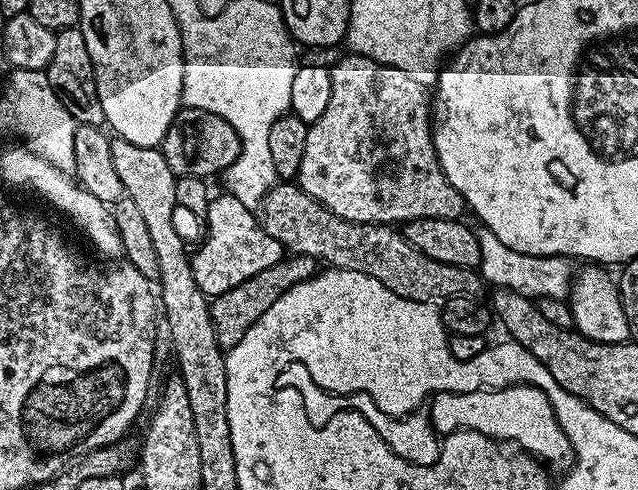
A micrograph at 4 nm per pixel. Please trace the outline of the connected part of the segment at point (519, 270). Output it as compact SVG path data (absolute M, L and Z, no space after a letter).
M485 227L477 230L480 239L480 263L478 269L483 282L500 289L511 289L525 297L551 297L565 301L572 292L571 262L565 257L541 257L540 255L524 255L520 251L512 251L512 247L504 247L492 231Z

